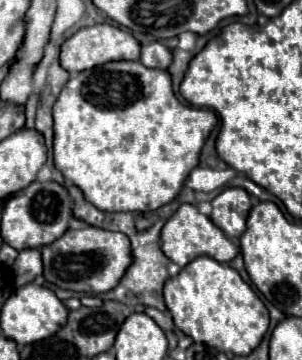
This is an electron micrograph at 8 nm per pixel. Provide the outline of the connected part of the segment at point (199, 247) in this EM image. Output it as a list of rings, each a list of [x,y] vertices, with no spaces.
[[[183,203],[179,205],[179,209],[167,219],[167,223],[161,229],[161,251],[179,267],[185,267],[189,261],[193,261],[199,255],[209,255],[221,263],[229,263],[237,253],[239,247],[233,245],[227,235],[213,225],[213,221],[209,217],[205,217],[195,205],[191,203]]]

